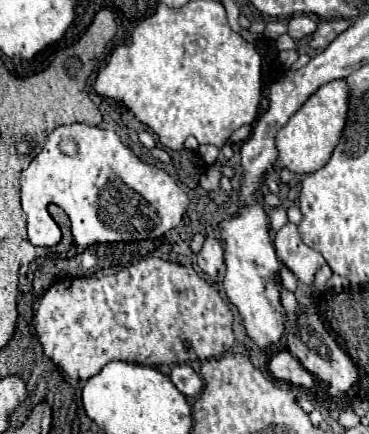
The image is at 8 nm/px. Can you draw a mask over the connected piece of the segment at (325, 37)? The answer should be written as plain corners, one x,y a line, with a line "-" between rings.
348,19
320,21
320,23
318,23
318,29
310,35
310,47
316,49
316,51
324,51
348,25
350,25

